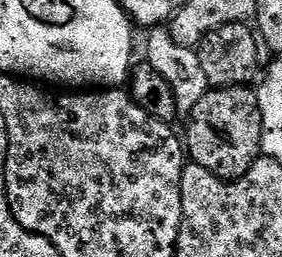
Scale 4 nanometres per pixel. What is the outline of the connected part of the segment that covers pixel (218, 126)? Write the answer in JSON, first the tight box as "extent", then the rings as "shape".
{"extent":[183,86,263,181],"shape":[[[252,86],[214,87],[203,101],[188,112],[189,128],[183,131],[183,146],[188,158],[207,169],[215,177],[232,181],[241,179],[261,155],[263,117],[259,109],[257,92]]]}

